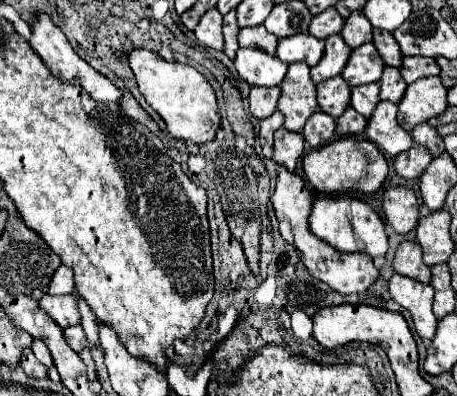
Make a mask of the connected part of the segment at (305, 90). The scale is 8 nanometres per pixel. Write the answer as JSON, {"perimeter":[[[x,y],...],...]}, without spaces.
{"perimeter":[[[291,64],[289,72],[281,82],[281,98],[277,110],[285,116],[285,128],[293,132],[301,132],[305,122],[313,112],[317,112],[315,84],[309,78],[307,64]]]}

